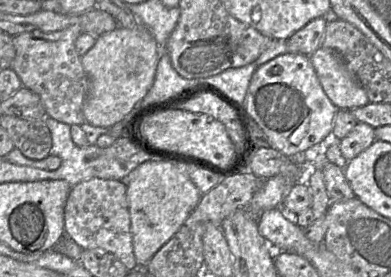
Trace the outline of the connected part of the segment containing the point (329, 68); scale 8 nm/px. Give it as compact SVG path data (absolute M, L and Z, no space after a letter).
M320 47L309 57L325 94L338 110L370 103L364 88L333 50Z

